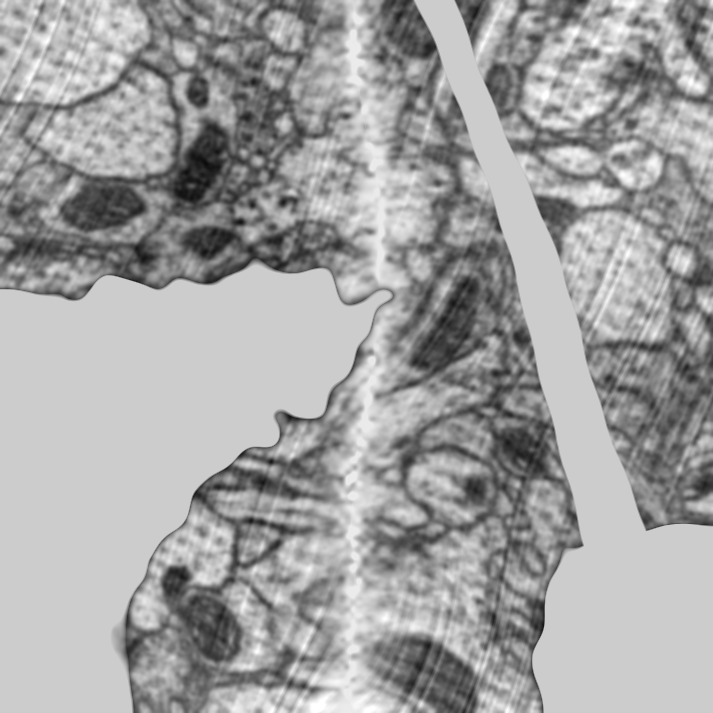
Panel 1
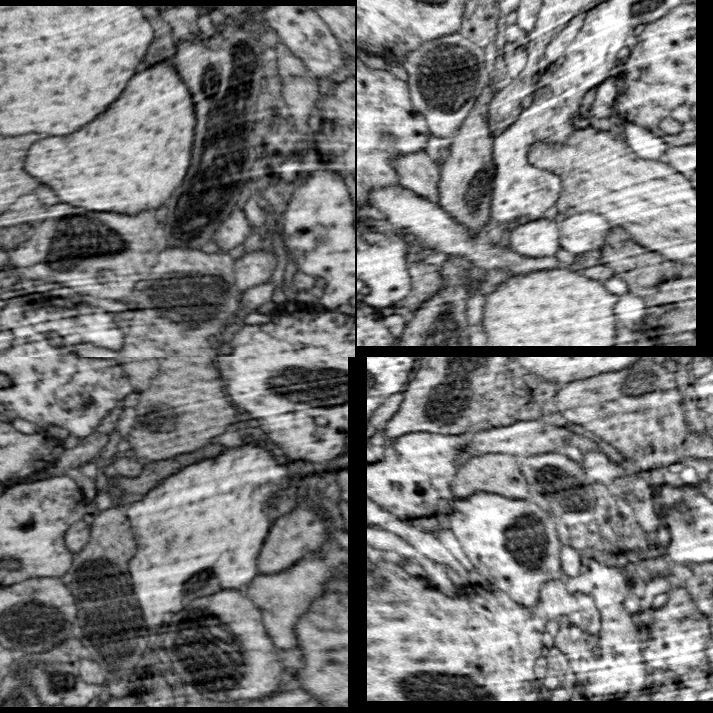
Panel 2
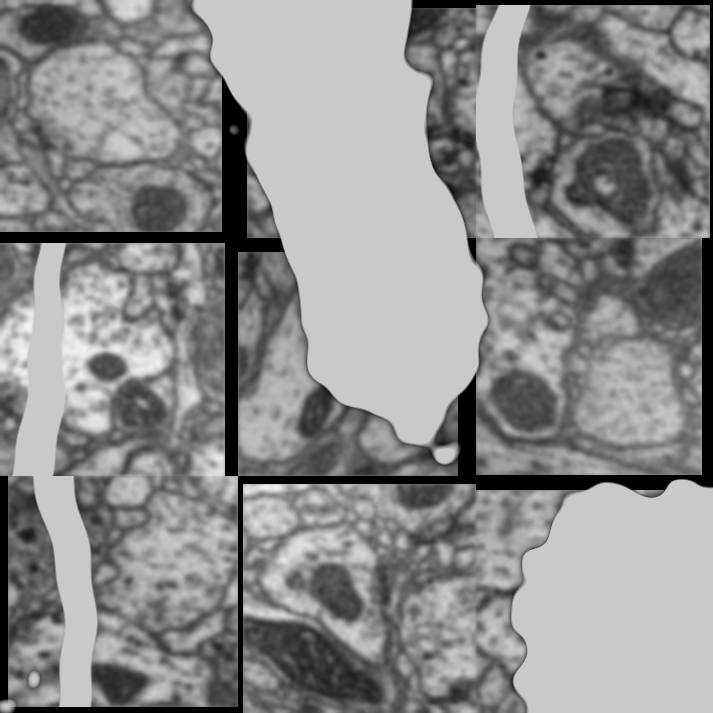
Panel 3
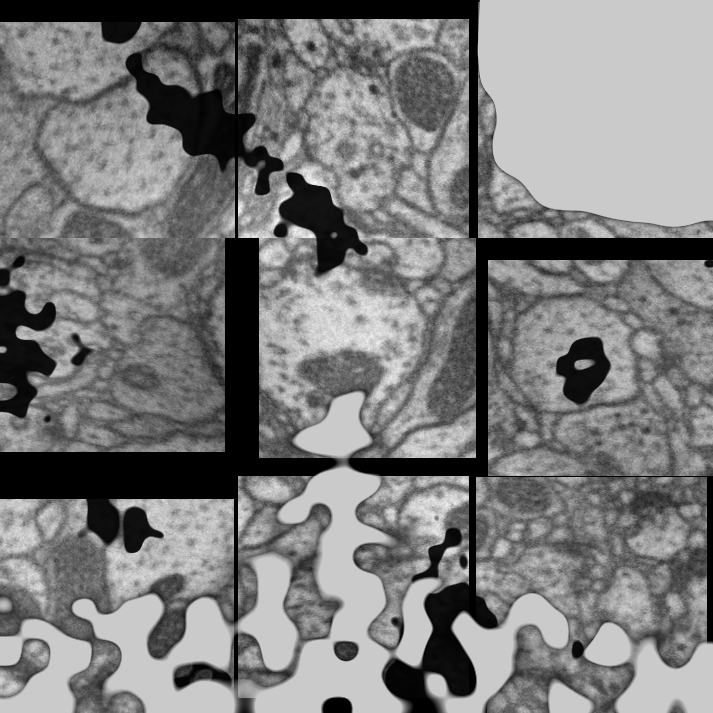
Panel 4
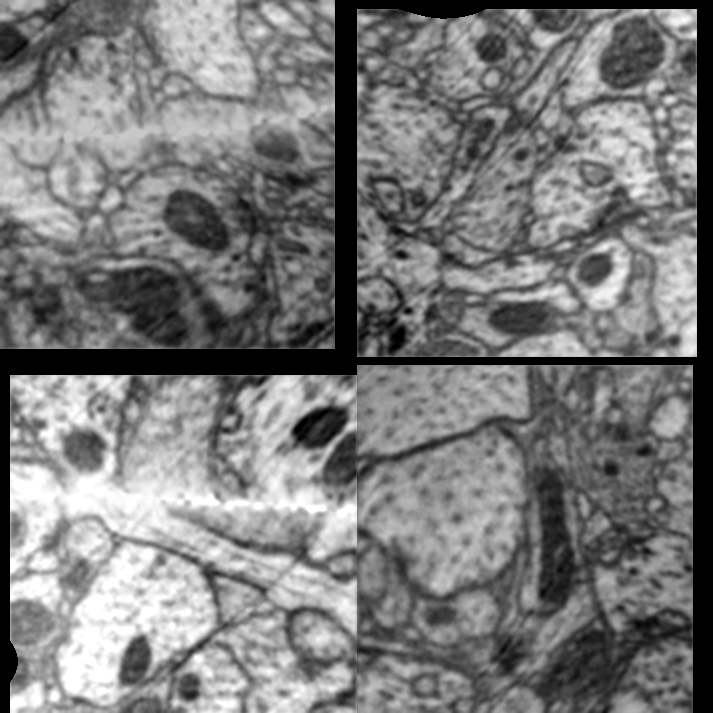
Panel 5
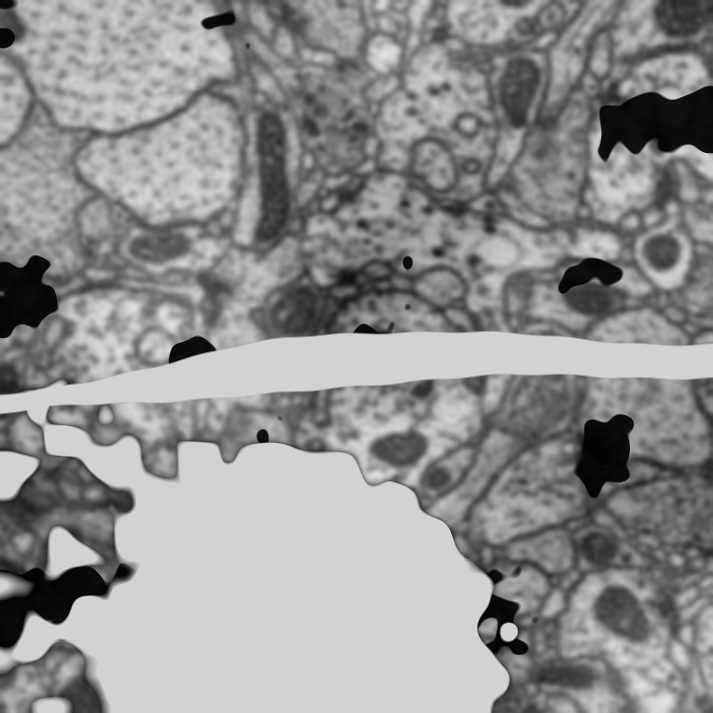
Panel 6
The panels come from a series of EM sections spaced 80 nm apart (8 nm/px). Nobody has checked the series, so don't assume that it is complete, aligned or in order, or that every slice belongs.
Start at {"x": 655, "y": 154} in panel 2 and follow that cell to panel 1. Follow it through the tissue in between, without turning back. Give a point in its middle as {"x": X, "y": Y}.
{"x": 593, "y": 54}

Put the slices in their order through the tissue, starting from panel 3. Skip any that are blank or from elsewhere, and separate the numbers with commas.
3, 5, 6, 1, 4, 2

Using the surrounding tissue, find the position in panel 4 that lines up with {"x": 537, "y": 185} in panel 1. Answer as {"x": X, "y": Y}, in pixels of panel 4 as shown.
{"x": 505, "y": 274}

